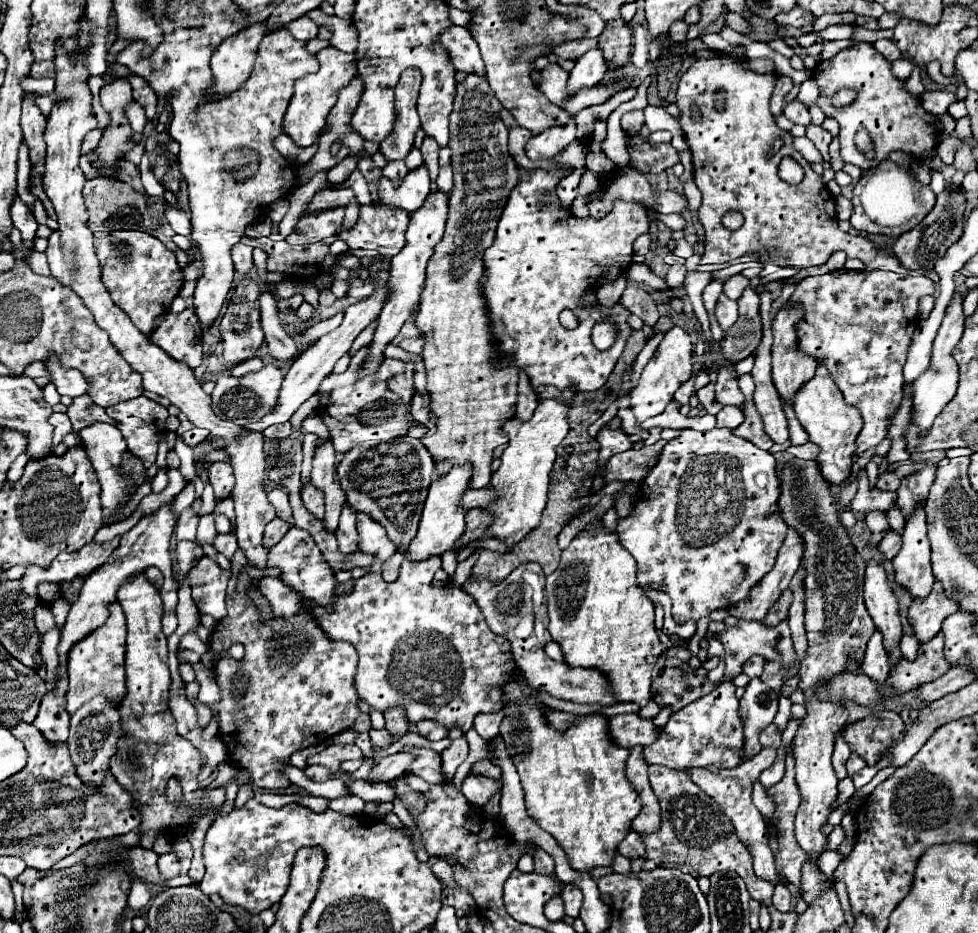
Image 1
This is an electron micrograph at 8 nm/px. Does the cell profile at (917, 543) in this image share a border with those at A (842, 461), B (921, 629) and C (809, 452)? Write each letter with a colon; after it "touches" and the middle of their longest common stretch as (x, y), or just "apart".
A: apart
B: touches (928, 595)
C: apart

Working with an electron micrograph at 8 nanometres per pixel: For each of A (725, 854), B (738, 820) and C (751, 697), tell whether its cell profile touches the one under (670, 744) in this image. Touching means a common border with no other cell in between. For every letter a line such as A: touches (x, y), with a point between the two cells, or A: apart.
A: touches (667, 767)
B: touches (714, 766)
C: touches (742, 730)

